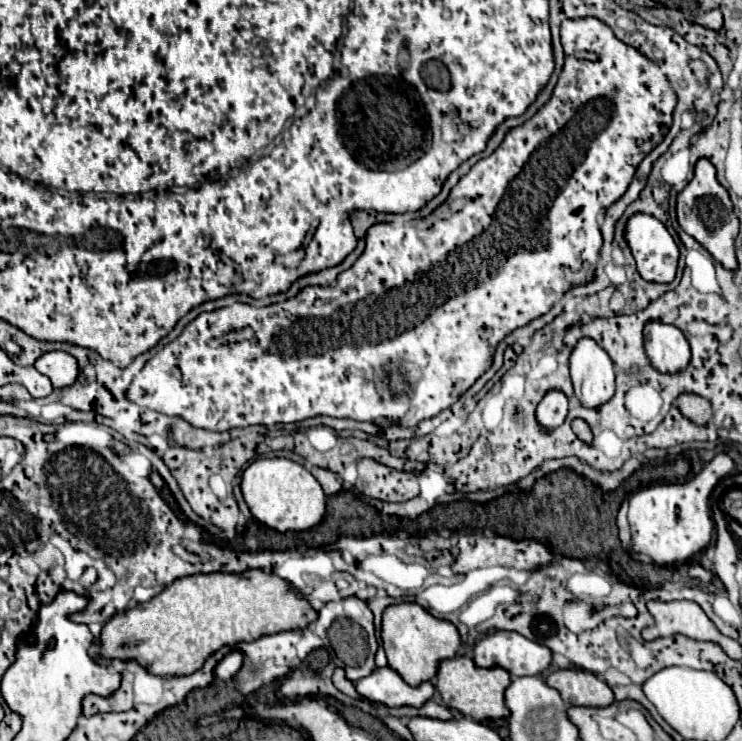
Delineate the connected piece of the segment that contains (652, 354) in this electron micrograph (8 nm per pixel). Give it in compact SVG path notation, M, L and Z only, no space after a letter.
M650 320L644 326L644 346L652 366L660 372L678 372L690 362L690 346L684 334L670 324Z

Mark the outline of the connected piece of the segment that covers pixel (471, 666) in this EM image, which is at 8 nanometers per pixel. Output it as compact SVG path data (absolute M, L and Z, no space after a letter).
M456 656L450 660L442 660L438 666L438 674L434 678L434 686L442 696L442 702L472 720L498 720L508 718L510 710L504 704L504 690L510 686L510 674L502 668L478 668L472 658Z

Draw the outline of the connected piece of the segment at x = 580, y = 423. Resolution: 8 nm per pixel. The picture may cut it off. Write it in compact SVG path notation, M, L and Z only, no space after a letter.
M574 418L572 420L572 430L574 430L574 434L580 438L580 440L584 440L584 442L592 442L592 432L590 432L590 426L586 424L586 420L582 420L582 418Z

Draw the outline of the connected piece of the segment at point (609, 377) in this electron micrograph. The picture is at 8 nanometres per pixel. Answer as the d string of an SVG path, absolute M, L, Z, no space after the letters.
M580 338L570 354L570 376L576 398L596 408L614 396L614 362L592 338Z

